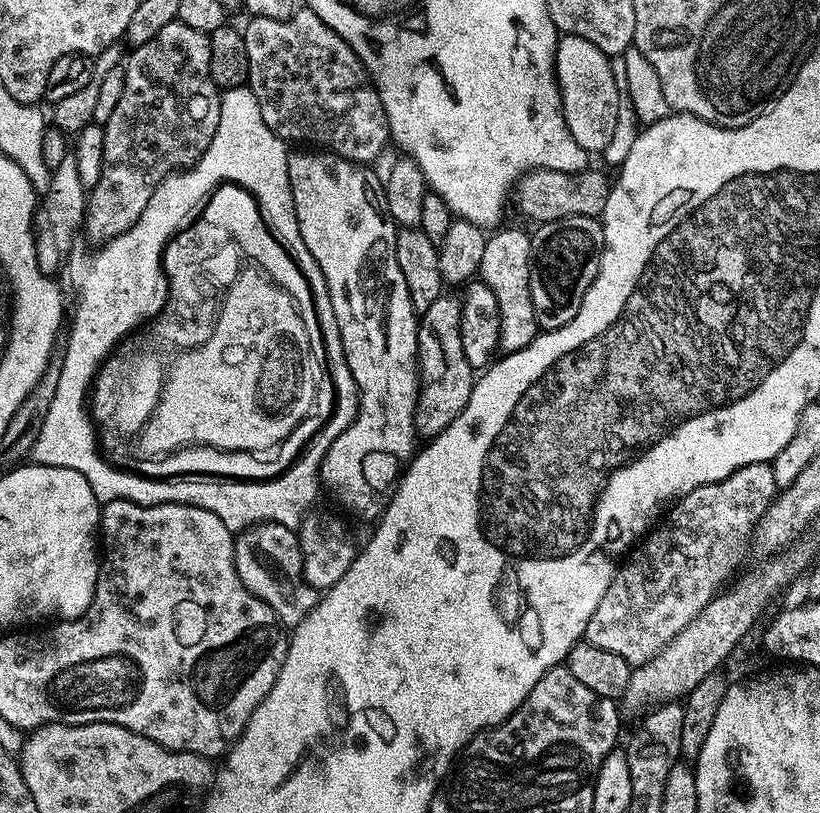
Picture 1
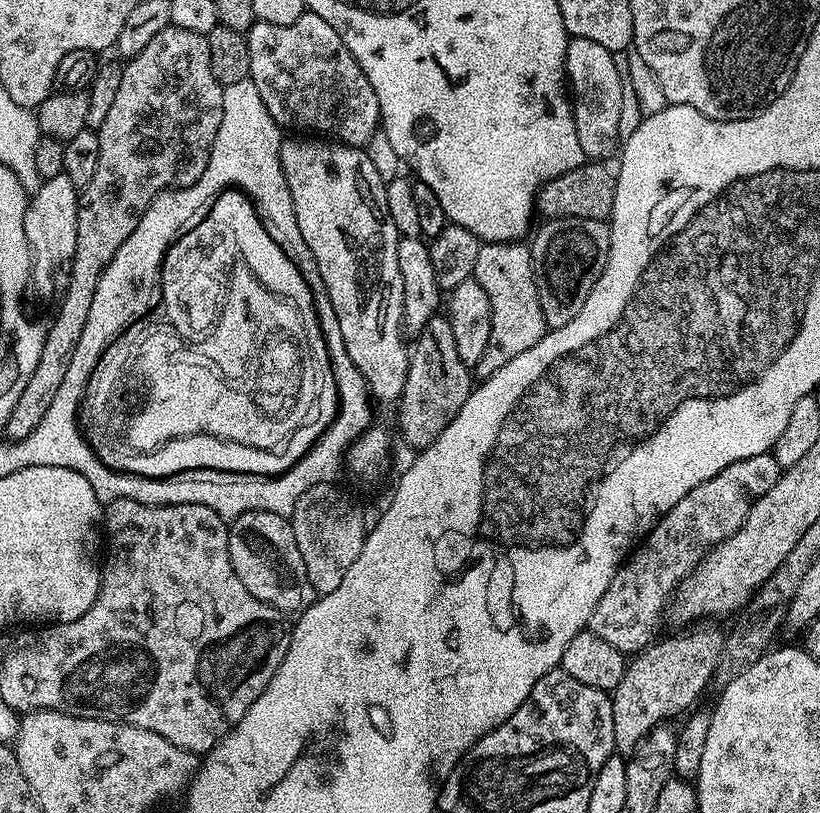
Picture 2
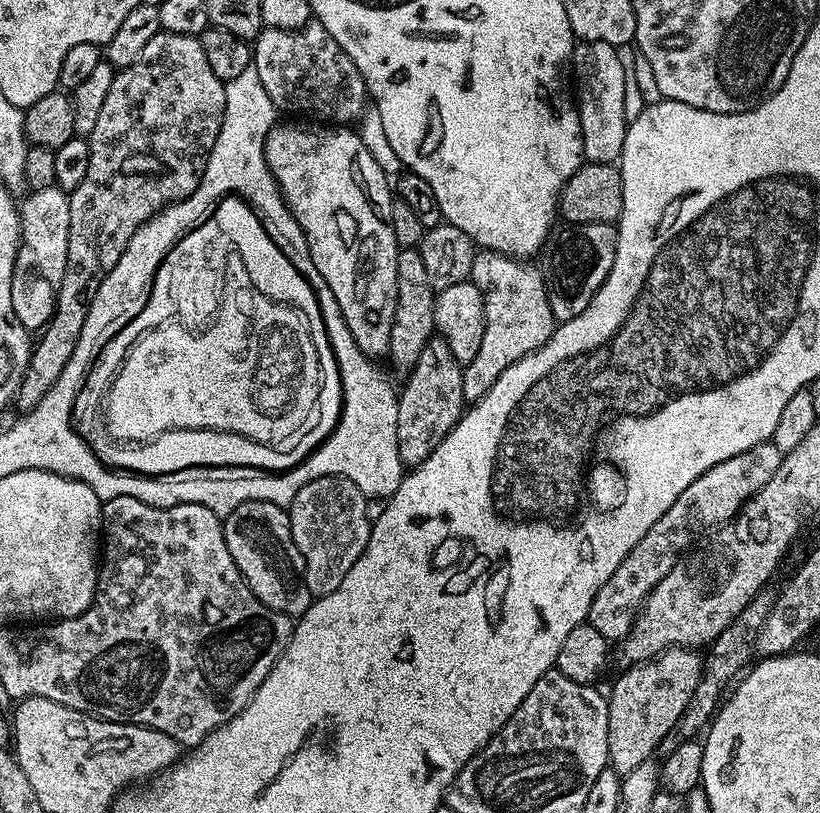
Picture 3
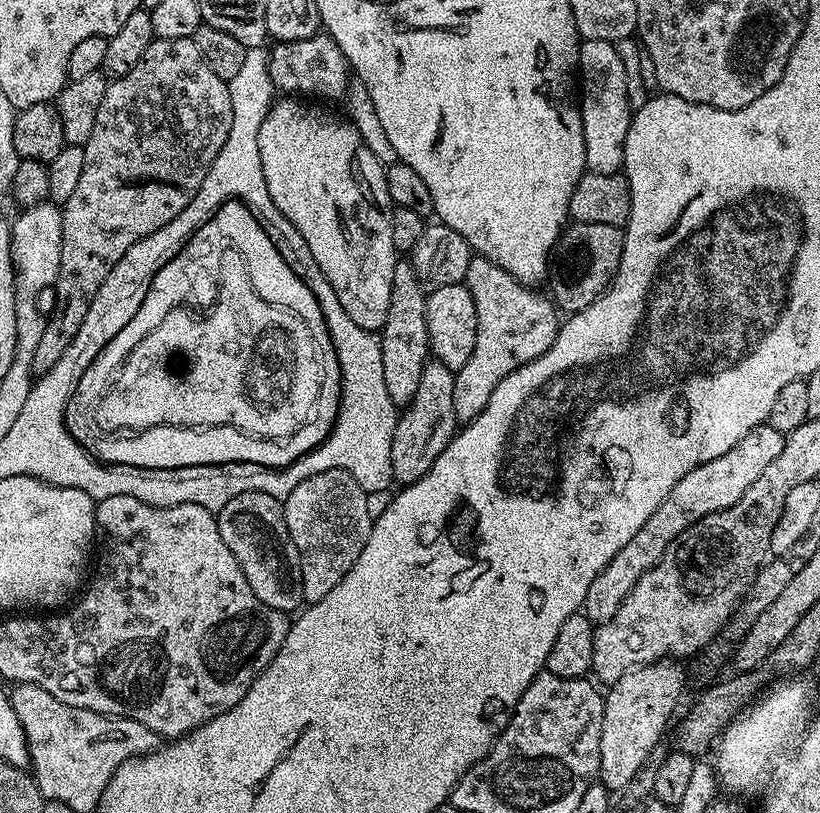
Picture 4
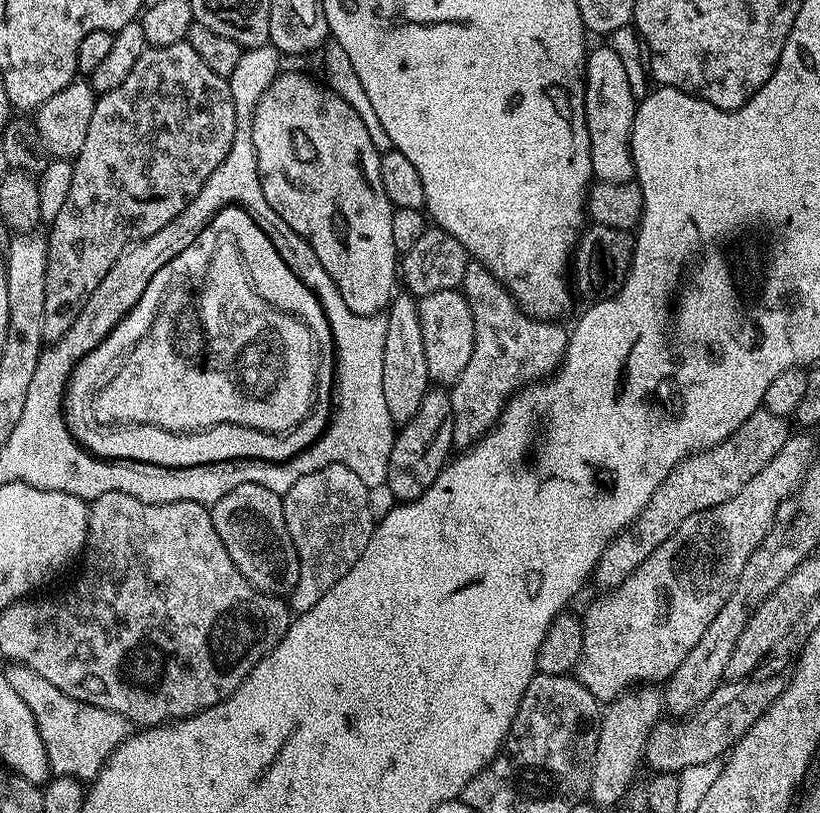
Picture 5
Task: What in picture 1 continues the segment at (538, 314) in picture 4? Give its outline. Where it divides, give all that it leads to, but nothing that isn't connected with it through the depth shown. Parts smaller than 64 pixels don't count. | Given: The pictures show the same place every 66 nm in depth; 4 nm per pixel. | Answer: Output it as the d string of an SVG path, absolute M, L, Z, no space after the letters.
M503 228L493 231L487 237L478 276L486 286L490 286L494 299L498 301L500 323L498 348L501 353L507 354L530 346L530 342L538 335L538 329L534 318L534 302L530 298L531 235L527 231L524 233L520 228Z

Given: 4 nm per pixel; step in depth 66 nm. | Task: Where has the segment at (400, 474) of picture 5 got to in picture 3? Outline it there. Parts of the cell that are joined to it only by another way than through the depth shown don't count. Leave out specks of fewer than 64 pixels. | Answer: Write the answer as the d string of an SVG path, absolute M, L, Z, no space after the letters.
M438 334L433 335L431 340L422 346L422 354L418 354L418 362L407 373L404 389L401 387L398 392L398 454L404 459L405 465L415 466L421 464L450 434L453 426L460 421L466 411L466 401L462 394L462 378L464 368L454 358L450 346Z

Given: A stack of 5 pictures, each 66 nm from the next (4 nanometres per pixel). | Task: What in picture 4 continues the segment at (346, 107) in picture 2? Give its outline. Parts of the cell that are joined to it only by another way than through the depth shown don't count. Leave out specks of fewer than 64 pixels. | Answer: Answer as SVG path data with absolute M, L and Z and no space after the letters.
M317 34L293 44L273 43L268 52L268 69L273 89L280 94L291 94L296 98L317 96L320 100L340 100L347 97L350 87L348 59L332 37Z

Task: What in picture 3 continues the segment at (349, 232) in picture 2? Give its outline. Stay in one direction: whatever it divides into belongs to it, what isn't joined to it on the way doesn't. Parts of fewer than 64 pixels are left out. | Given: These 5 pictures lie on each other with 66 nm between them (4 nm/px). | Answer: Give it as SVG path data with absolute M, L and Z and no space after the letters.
M277 123L268 132L264 143L266 162L284 195L286 206L298 222L310 250L318 274L326 278L330 294L342 310L342 318L364 355L383 357L390 346L390 326L394 326L394 310L398 298L398 245L392 225L392 201L390 180L374 162L363 145L359 131L348 126L320 126L303 128L300 124Z

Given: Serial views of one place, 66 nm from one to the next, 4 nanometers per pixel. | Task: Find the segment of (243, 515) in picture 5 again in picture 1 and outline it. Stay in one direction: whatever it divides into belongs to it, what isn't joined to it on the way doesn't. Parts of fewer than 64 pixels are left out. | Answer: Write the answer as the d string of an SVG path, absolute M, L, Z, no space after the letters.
M266 520L260 524L249 524L242 532L235 533L234 562L238 578L270 610L274 610L281 625L294 626L314 610L318 592L307 584L303 576L303 554L300 553L299 538L293 529Z

